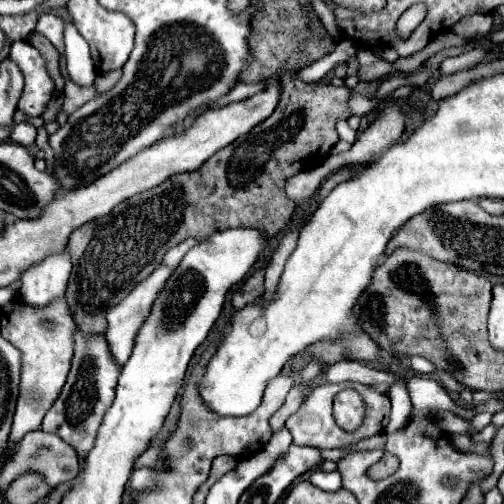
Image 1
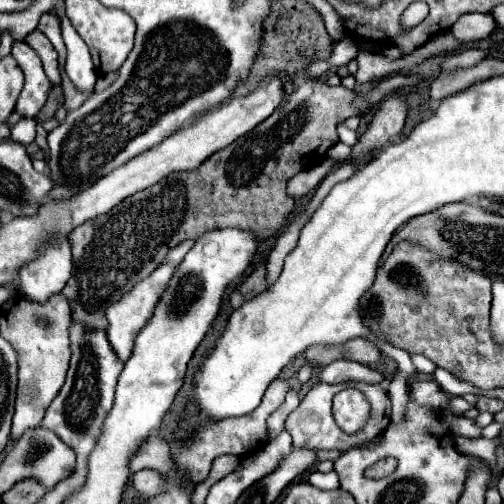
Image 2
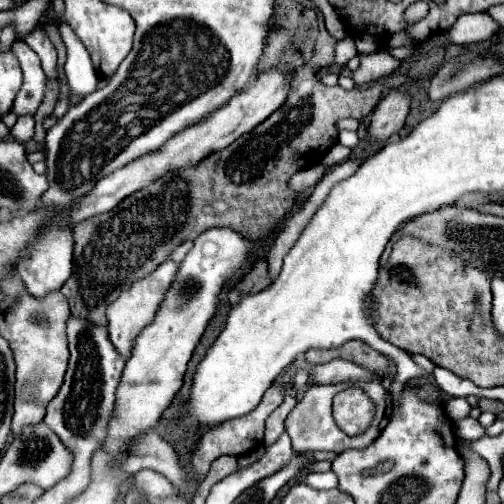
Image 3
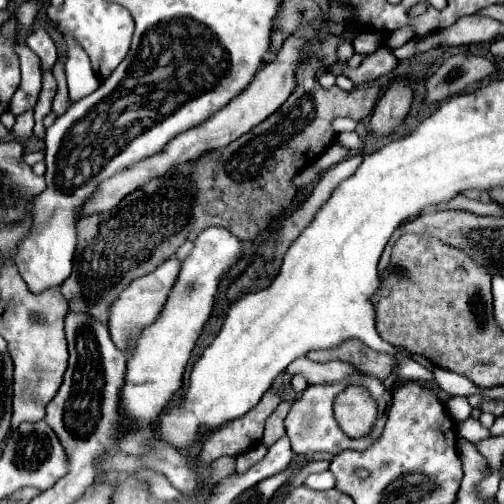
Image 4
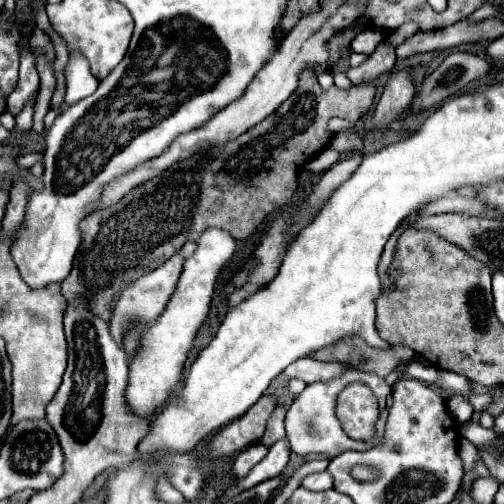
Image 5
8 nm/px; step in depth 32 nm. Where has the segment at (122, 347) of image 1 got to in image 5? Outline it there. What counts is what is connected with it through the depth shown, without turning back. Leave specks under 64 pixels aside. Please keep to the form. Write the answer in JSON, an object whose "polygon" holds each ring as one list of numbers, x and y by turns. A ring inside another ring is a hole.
{"polygon":[[176,254,172,258,168,258,160,268,156,268,154,272,148,272,148,276,142,276,140,280,132,282,120,296,120,300,116,302,114,308,114,316,110,318,110,332,116,338,118,344,122,344,122,328,128,322,144,322,144,324,152,324,152,320,156,320,156,316,160,316,160,312,166,308,172,292,176,290,176,284,180,280,182,274,182,266,184,266,184,256]]}

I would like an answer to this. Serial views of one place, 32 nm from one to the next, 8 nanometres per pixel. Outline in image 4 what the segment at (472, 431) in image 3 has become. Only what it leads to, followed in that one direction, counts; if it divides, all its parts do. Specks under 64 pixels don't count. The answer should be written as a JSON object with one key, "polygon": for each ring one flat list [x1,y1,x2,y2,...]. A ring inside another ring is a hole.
{"polygon":[[474,418,458,422,456,424,456,432,458,432,460,438,466,438,466,440,470,440,474,444,478,444,478,442,482,442,482,440,486,440,486,438,492,436,490,430,484,428,482,424,478,424,478,420,474,420]]}

